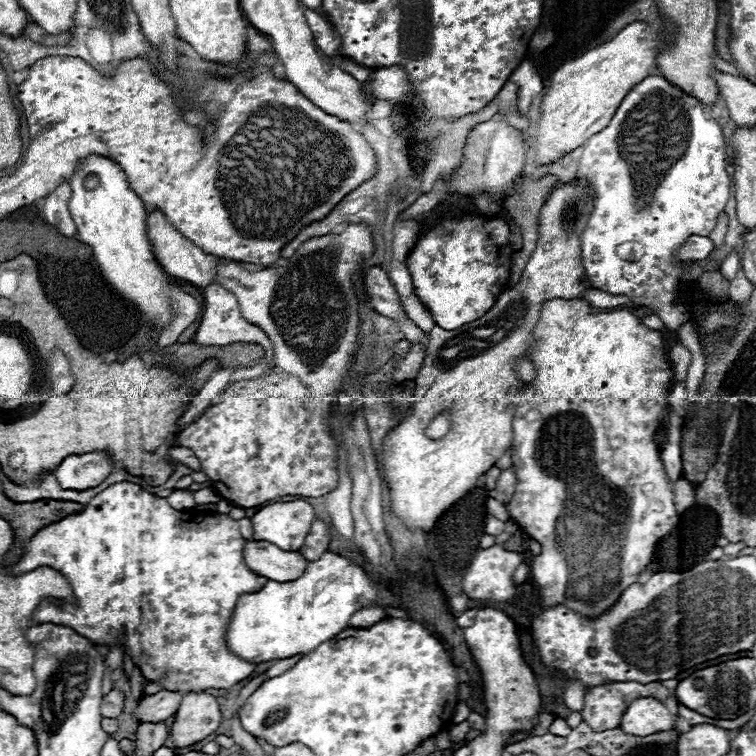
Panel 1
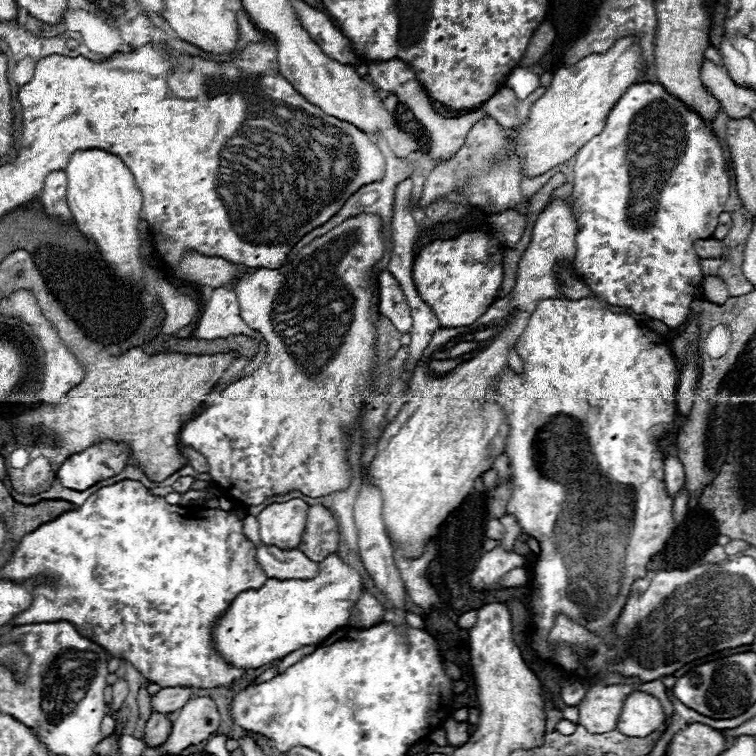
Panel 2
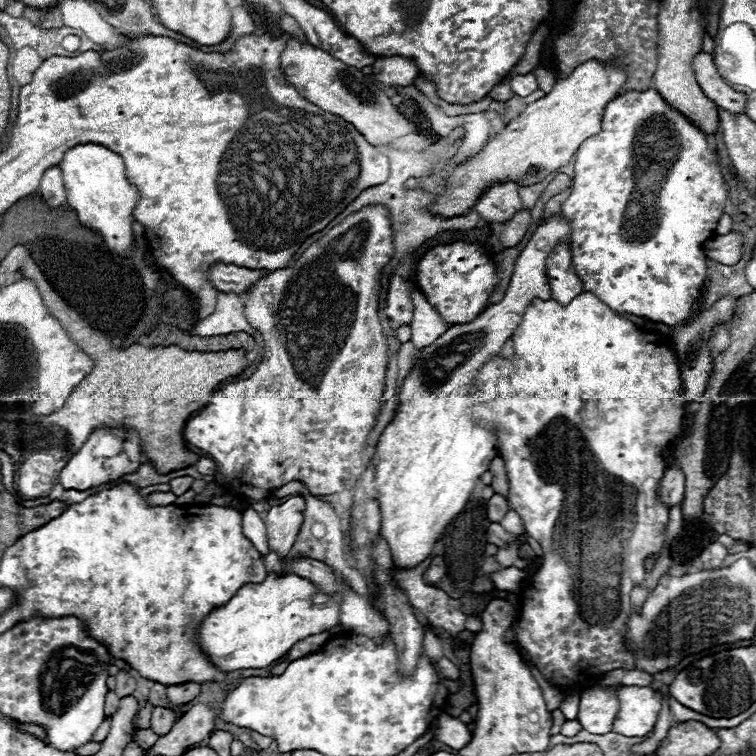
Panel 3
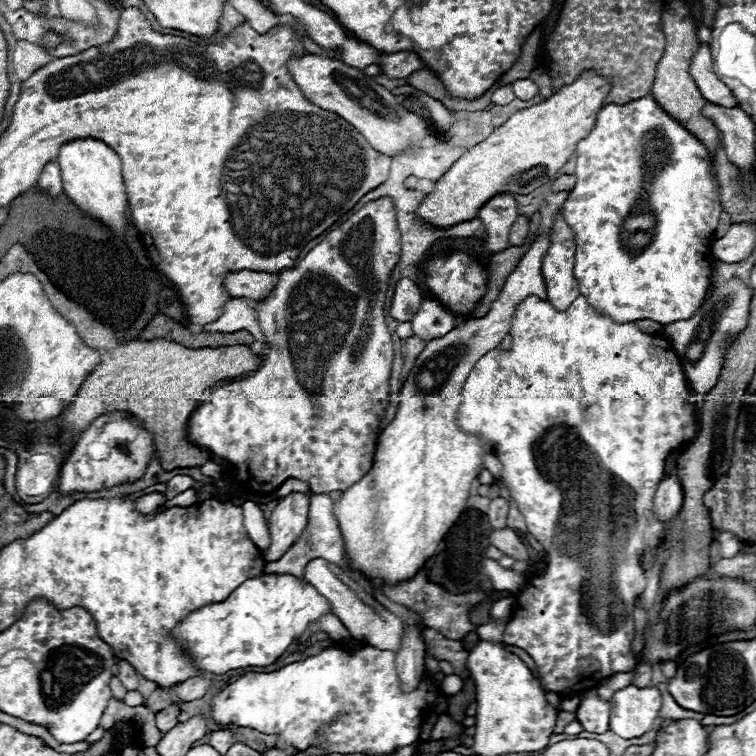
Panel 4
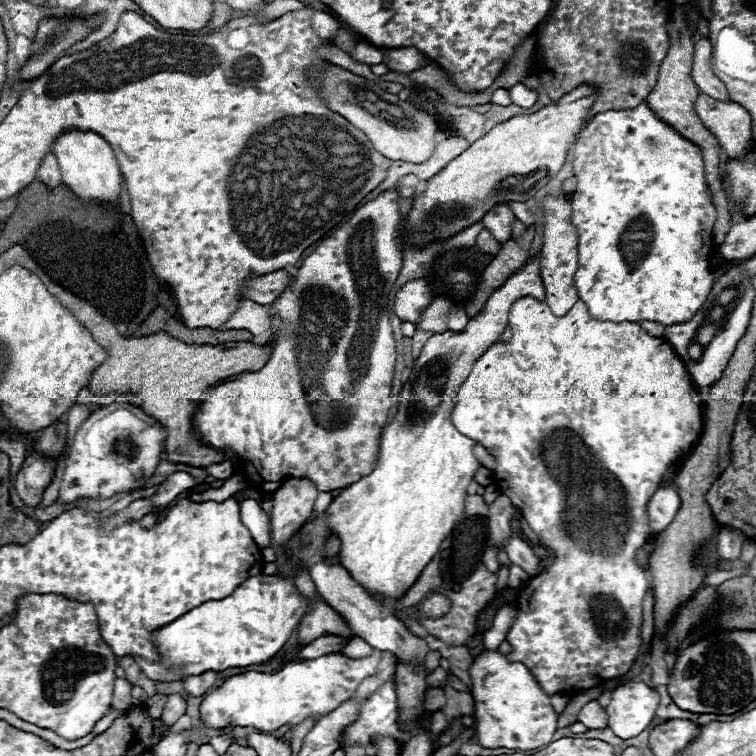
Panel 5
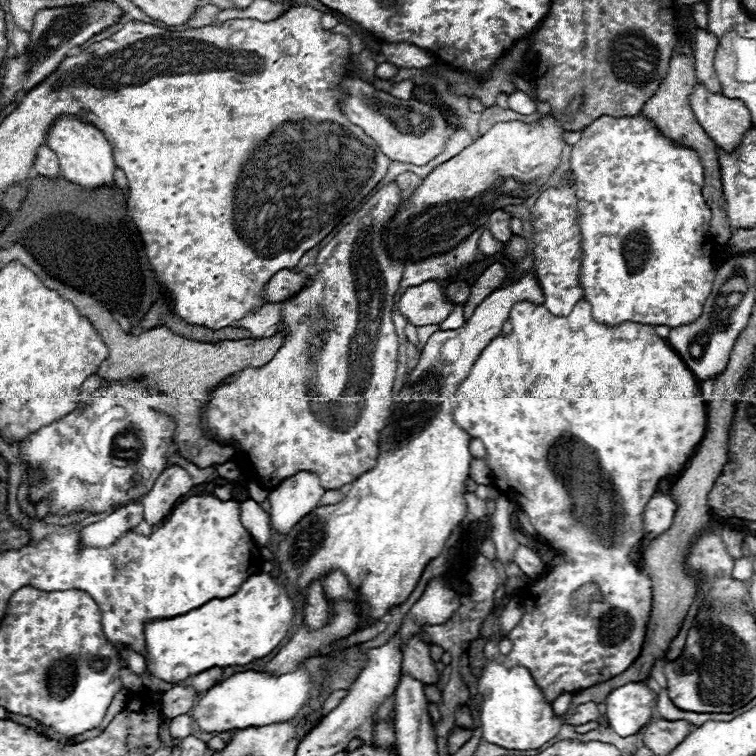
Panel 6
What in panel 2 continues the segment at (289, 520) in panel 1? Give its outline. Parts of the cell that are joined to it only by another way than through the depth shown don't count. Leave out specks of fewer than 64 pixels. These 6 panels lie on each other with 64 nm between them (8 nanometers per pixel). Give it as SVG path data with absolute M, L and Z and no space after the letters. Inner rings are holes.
M294 498L288 502L274 502L256 516L260 526L260 540L282 550L298 548L306 528L306 518L308 504L304 500Z

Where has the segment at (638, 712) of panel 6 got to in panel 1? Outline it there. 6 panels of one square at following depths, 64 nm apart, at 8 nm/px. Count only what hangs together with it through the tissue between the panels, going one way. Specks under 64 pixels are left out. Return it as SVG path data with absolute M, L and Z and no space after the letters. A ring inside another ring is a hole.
M636 698L622 716L620 728L634 736L648 736L654 732L670 730L674 716L656 698Z

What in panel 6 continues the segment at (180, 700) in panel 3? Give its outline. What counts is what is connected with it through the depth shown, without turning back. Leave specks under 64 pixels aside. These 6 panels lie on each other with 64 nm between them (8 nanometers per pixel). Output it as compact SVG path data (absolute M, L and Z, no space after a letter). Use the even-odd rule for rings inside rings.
M210 668L206 672L200 672L196 676L192 676L188 682L198 690L198 692L206 692L210 686L214 686L222 676L222 670L220 668Z

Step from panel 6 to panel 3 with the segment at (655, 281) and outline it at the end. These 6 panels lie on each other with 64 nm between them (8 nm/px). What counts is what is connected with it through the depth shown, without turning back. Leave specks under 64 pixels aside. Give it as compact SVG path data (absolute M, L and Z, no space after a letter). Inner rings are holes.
M648 88L644 92L630 90L616 100L612 100L606 106L604 118L602 118L602 130L588 140L582 142L578 148L576 164L574 164L574 180L572 180L572 192L568 200L562 204L562 214L570 218L572 226L572 264L576 276L582 280L582 286L586 292L592 292L600 302L610 306L618 314L634 314L634 316L644 316L654 322L662 322L668 326L680 324L690 316L690 310L694 302L700 296L700 290L706 282L706 256L702 254L702 244L710 240L716 234L716 224L720 216L724 214L724 202L728 194L728 186L722 178L722 168L720 168L720 158L716 150L710 146L708 136L694 126L682 112L672 108L654 88Z

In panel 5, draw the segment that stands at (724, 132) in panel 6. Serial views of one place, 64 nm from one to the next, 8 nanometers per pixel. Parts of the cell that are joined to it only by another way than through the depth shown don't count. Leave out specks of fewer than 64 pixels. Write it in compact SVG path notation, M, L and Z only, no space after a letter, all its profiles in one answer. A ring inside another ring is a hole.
M700 94L696 114L718 138L720 148L728 158L744 158L752 142L752 118L738 102L718 102Z

